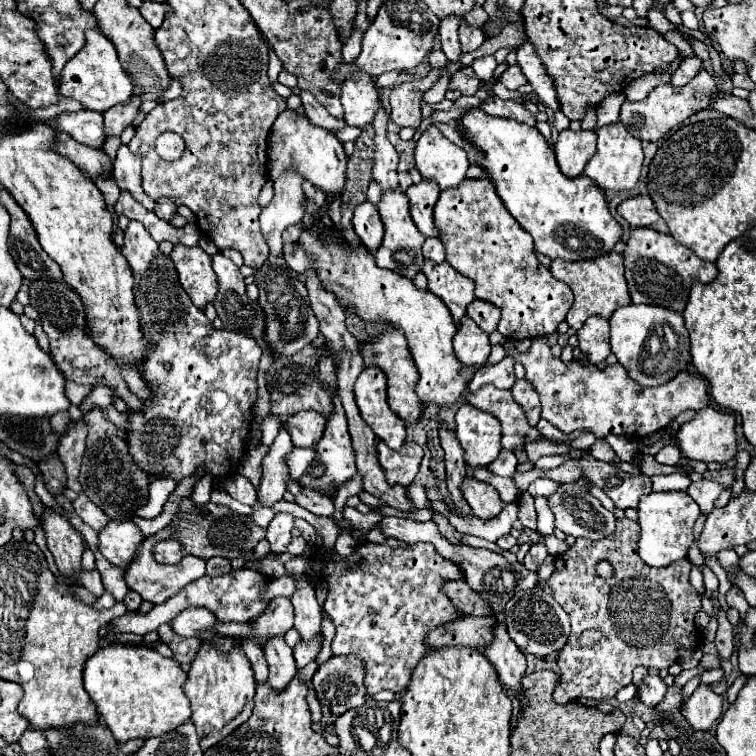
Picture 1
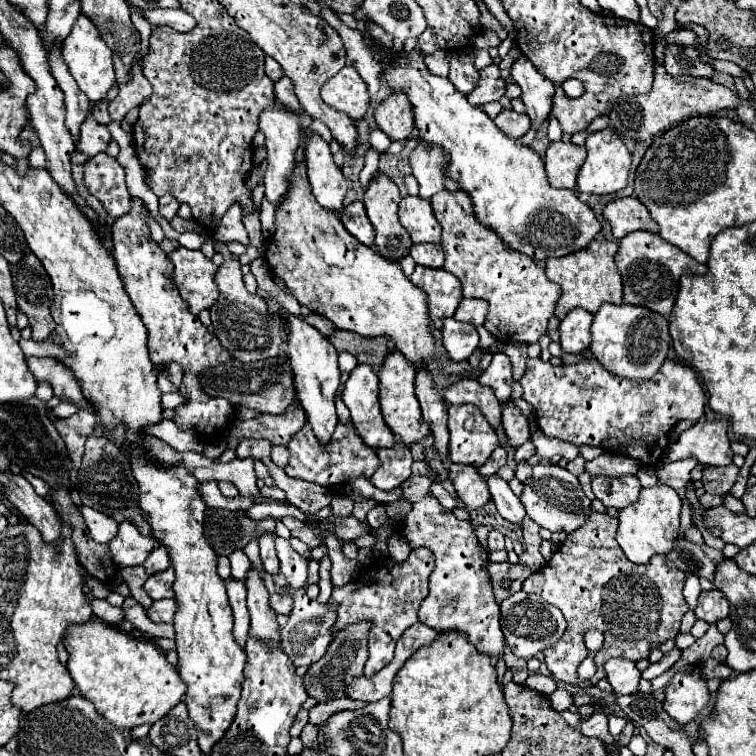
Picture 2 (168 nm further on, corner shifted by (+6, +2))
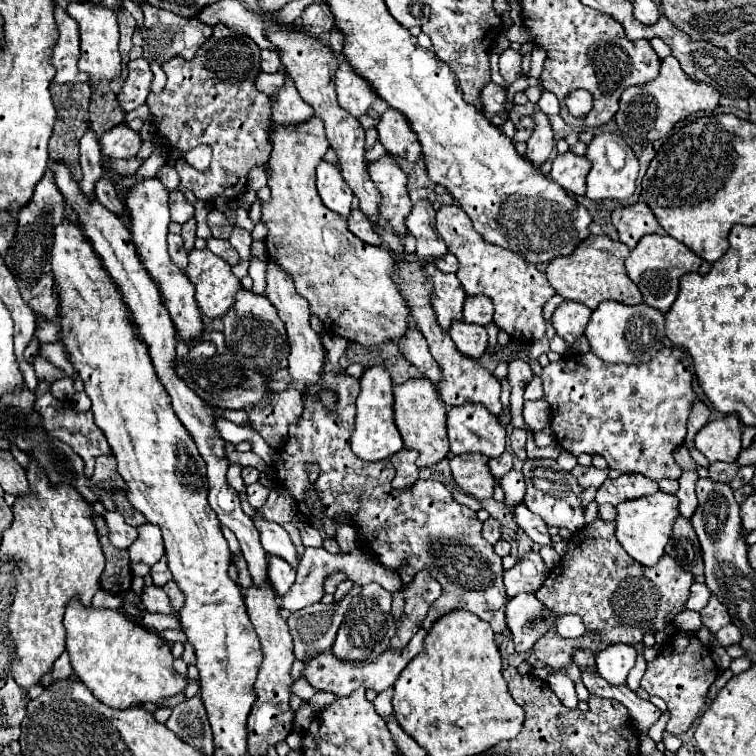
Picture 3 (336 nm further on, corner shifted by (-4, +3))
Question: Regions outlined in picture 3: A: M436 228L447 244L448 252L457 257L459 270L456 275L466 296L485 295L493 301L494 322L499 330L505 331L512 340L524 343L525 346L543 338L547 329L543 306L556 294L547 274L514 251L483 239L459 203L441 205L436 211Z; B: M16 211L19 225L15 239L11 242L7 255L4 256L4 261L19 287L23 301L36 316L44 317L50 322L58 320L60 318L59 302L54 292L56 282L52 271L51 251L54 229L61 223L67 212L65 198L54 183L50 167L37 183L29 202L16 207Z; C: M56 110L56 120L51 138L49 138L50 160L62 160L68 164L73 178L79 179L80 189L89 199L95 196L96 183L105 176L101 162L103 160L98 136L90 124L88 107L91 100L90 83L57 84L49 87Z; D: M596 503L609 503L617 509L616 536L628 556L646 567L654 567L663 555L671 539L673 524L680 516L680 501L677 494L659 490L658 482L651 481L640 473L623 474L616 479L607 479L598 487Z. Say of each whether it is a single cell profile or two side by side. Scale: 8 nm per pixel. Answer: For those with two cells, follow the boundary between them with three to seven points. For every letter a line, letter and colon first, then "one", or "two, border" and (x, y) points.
A: one
B: one
C: two, border (88, 125), (79, 140), (78, 161), (79, 168), (82, 171), (80, 179)
D: two, border (658, 490), (631, 500), (625, 500), (616, 507)

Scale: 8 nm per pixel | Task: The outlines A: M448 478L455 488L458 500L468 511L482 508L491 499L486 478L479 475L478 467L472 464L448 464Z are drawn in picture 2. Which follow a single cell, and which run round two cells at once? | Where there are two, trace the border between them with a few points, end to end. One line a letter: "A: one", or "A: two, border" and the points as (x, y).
A: one

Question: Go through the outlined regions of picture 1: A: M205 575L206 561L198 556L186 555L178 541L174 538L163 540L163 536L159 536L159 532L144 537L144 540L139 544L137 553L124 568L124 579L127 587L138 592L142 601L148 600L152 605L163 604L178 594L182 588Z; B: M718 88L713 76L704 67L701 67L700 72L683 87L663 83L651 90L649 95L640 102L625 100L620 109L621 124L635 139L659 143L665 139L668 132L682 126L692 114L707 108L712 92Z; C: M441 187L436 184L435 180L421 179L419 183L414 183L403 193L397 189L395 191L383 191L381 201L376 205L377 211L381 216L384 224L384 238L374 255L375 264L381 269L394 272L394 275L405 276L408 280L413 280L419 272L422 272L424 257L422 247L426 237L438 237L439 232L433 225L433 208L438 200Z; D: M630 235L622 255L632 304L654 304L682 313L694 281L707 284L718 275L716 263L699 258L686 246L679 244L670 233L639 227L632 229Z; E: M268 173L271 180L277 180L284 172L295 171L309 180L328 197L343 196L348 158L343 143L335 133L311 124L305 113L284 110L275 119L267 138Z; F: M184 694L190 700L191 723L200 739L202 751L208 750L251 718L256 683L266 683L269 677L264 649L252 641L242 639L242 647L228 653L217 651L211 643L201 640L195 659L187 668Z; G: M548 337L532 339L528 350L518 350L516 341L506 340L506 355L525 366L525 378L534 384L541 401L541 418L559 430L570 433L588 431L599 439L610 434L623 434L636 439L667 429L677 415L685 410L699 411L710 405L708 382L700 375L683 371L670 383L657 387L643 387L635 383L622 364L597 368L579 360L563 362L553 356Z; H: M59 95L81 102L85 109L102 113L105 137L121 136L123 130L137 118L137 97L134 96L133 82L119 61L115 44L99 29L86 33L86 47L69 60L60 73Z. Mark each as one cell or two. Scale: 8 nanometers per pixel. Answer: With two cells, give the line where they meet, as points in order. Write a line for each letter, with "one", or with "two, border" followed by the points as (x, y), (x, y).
A: two, border (163, 540), (160, 540), (152, 548), (152, 556), (158, 563), (172, 564), (185, 554)
B: one
C: two, border (404, 192), (408, 200), (410, 218), (426, 236)
D: one
E: one
F: two, border (242, 647), (253, 676), (257, 681)
G: one
H: two, border (133, 96), (126, 103), (110, 107), (102, 113)

